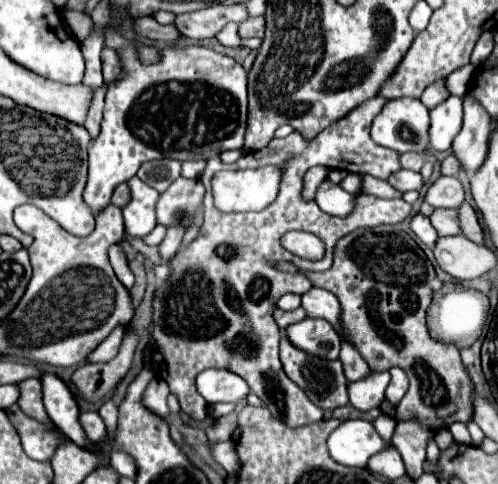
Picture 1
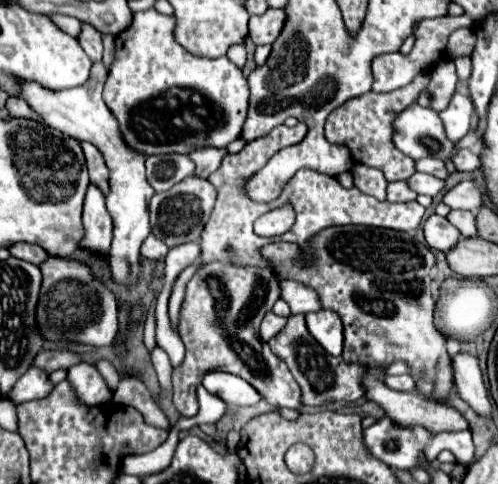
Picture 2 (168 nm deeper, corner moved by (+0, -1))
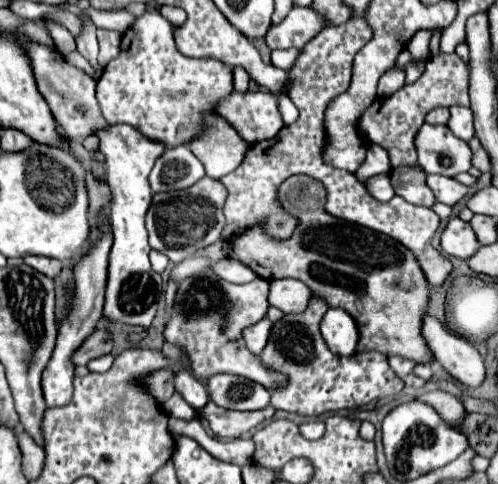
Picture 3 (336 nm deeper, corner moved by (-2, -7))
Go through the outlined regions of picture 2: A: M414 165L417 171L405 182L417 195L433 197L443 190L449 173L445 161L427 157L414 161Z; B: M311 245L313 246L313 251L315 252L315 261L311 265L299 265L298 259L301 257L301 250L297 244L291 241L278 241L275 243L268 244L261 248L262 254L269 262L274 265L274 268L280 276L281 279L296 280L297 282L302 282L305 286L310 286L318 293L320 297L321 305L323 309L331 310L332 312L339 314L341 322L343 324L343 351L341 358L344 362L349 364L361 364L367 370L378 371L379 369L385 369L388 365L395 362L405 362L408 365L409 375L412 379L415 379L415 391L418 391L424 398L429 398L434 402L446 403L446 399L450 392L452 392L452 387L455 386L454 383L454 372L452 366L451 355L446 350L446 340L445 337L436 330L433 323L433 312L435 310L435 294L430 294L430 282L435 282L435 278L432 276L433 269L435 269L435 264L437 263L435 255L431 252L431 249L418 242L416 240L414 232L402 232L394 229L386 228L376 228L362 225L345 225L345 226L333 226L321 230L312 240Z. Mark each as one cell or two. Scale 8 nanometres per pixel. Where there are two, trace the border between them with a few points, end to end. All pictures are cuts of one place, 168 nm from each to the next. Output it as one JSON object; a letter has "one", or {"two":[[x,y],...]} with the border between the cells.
{"A":{"two":[[417,171],[427,172],[444,180]]},"B":"one"}

